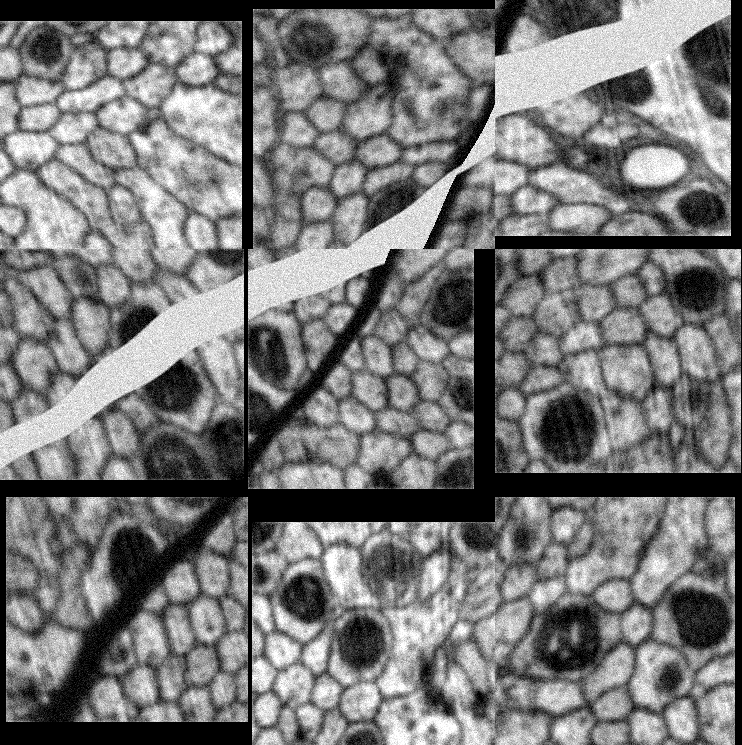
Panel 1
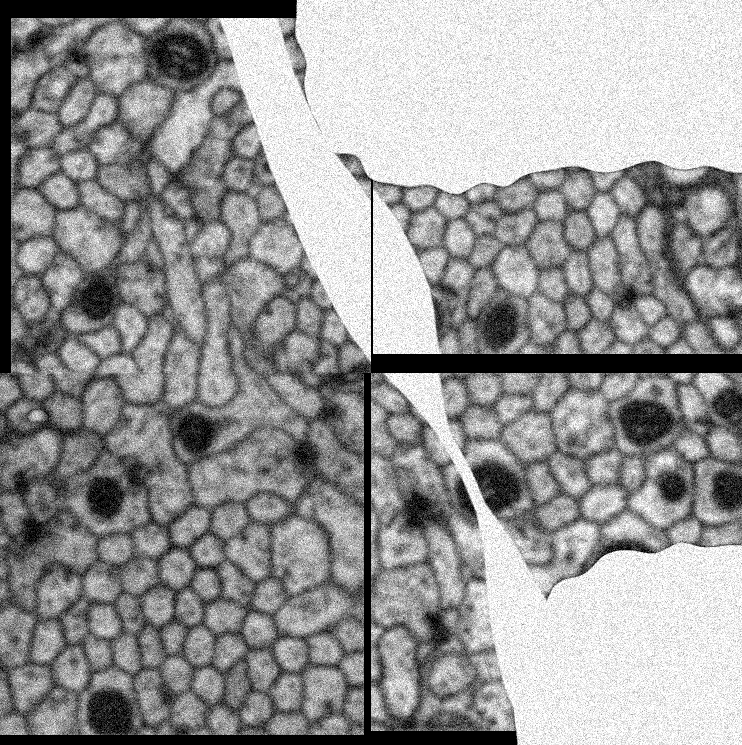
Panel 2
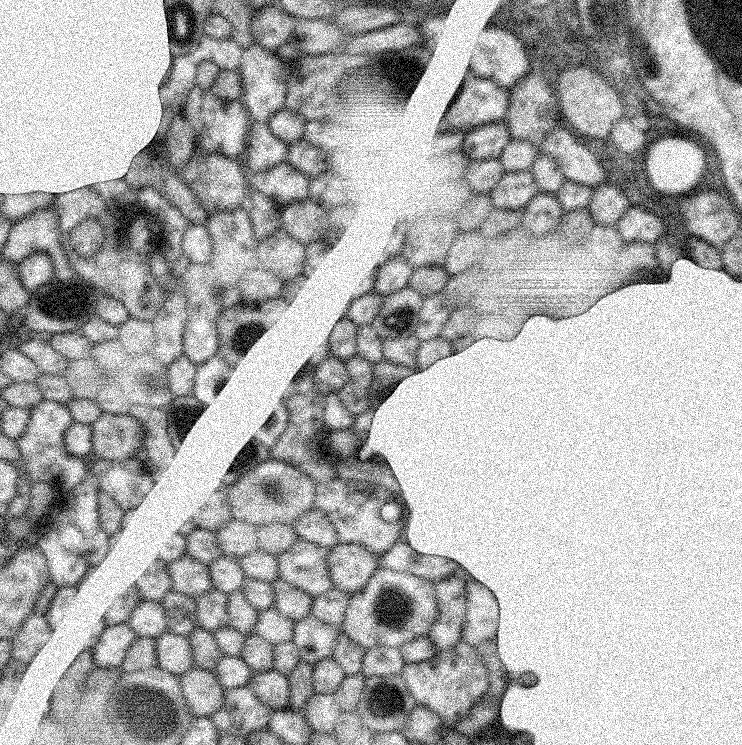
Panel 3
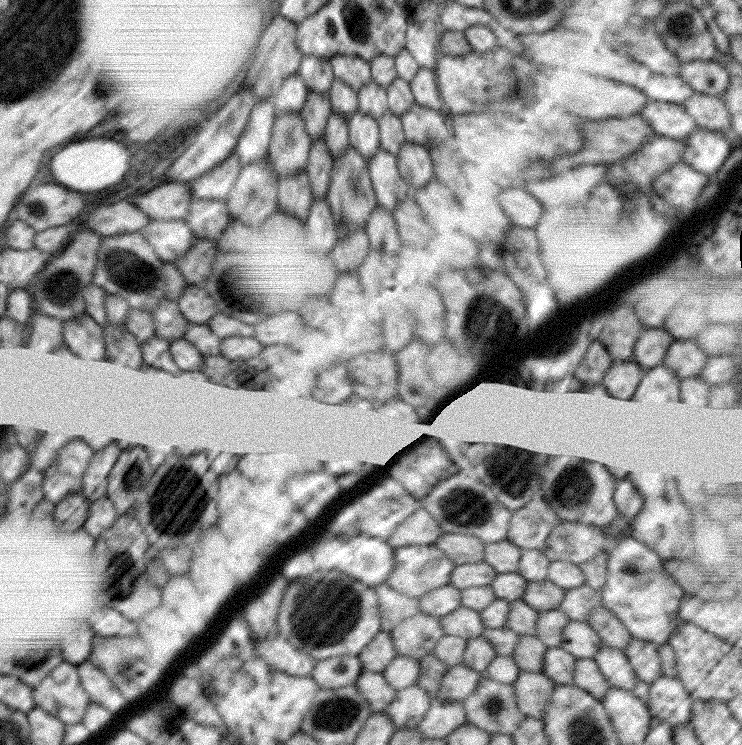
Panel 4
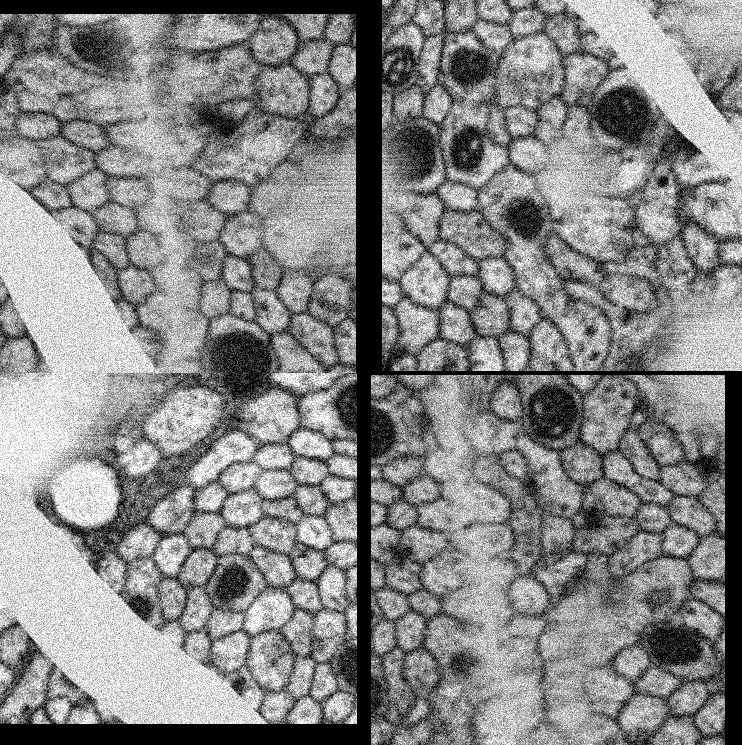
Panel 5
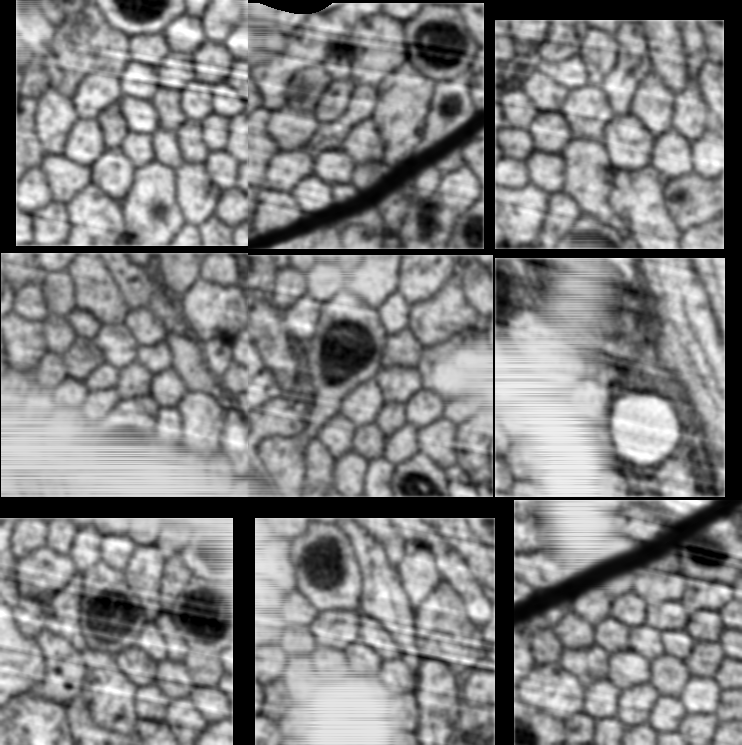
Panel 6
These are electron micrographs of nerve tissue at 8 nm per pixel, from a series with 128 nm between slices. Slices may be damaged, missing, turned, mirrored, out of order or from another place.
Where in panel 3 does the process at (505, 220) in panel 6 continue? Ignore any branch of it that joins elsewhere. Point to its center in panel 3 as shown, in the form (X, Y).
(80, 439)

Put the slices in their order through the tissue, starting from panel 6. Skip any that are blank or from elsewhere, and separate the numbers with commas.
6, 2, 5, 3, 4, 1

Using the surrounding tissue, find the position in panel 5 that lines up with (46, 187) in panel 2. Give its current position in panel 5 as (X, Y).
(691, 538)

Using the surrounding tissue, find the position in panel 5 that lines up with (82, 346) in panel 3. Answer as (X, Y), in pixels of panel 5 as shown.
(672, 700)

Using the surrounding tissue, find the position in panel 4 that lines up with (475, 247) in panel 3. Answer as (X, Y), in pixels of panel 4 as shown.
(313, 217)

